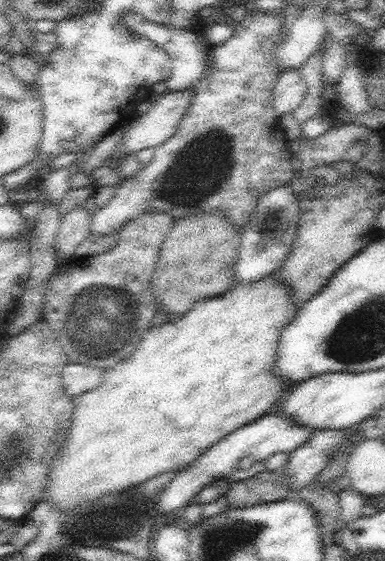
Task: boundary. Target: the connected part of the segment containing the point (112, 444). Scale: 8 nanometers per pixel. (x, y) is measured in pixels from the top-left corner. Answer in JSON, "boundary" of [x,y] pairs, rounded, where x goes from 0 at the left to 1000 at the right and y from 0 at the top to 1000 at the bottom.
{"boundary":[[[717,480],[717,483],[701,485],[701,490],[670,501],[610,506],[597,519],[587,519],[577,526],[558,526],[509,538],[504,547],[494,549],[494,554],[486,554],[452,576],[436,574],[426,579],[390,583],[364,606],[358,619],[327,640],[288,656],[273,658],[270,676],[249,693],[229,695],[221,702],[190,708],[195,724],[184,750],[187,768],[182,768],[182,779],[174,779],[171,790],[161,795],[145,825],[130,838],[127,859],[117,875],[122,886],[117,889],[140,895],[164,909],[179,909],[229,893],[229,889],[239,893],[239,889],[255,889],[255,886],[281,882],[281,879],[317,879],[332,868],[382,859],[418,843],[470,840],[473,834],[494,831],[532,804],[540,804],[545,797],[561,793],[605,768],[636,758],[649,758],[670,750],[686,738],[709,733],[717,722],[730,718],[743,704],[756,699],[758,692],[756,683],[719,670],[709,658],[719,642],[732,588],[764,569],[774,549],[777,544],[761,531],[761,519],[740,510],[727,480]]]}

